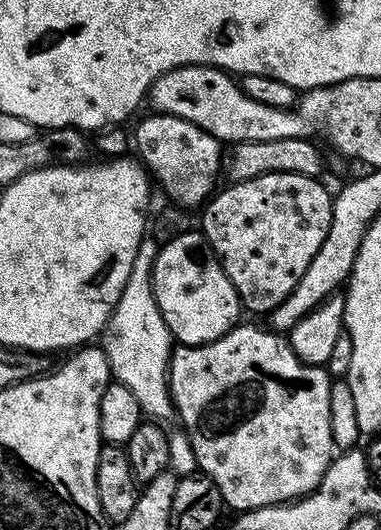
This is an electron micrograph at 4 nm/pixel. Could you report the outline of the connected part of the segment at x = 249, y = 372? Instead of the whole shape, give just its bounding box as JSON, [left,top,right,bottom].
[169,327,335,512]

